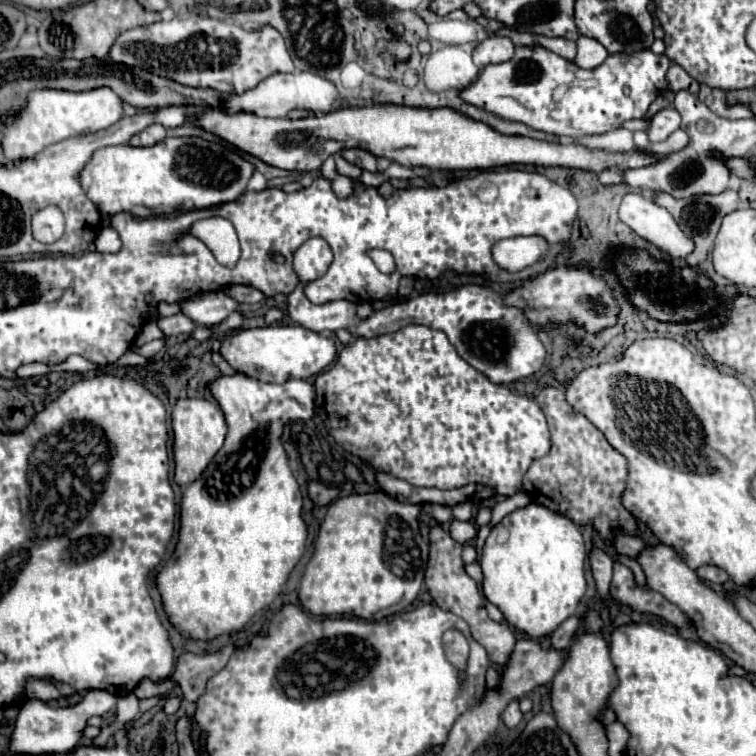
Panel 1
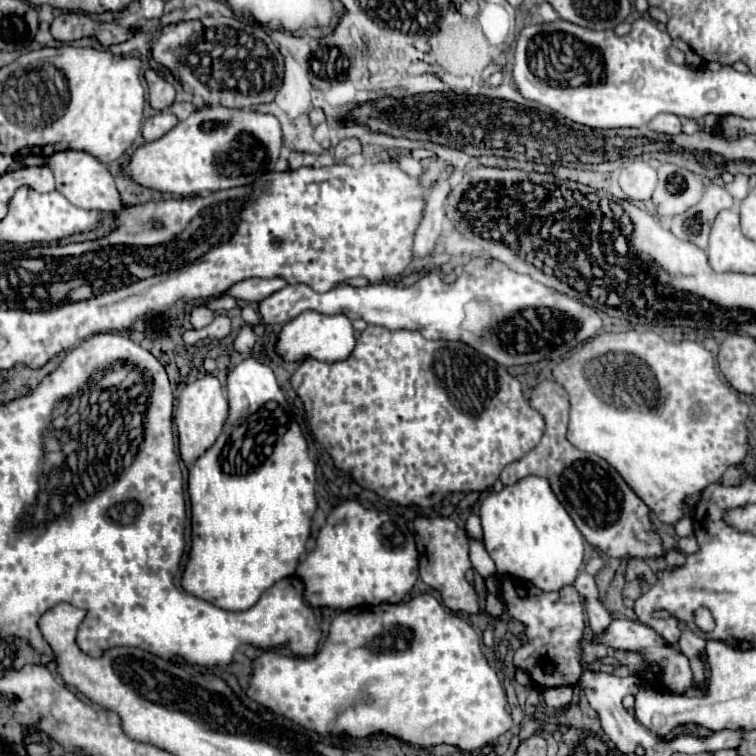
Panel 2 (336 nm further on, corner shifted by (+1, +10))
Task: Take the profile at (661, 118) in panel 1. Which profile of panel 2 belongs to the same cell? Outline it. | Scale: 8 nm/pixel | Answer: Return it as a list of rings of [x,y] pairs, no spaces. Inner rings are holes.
[[[663,113],[663,115],[657,115],[657,117],[649,123],[649,129],[651,129],[651,131],[657,131],[657,133],[677,135],[677,133],[681,133],[681,121],[679,121],[677,115]]]

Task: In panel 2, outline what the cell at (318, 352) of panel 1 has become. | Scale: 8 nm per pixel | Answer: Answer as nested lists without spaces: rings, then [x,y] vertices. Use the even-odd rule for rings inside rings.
[[[303,311],[299,317],[291,319],[283,325],[277,341],[277,353],[285,361],[303,361],[303,359],[317,359],[325,363],[345,361],[355,349],[355,329],[351,319],[345,315],[321,315],[317,311]]]

